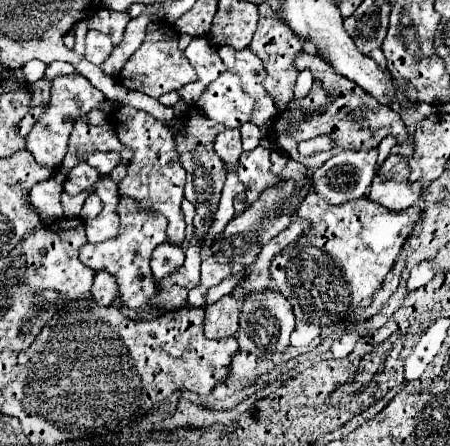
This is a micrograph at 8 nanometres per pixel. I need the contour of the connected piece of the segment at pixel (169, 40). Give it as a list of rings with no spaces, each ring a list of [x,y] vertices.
[[[158,20],[158,22],[150,22],[142,46],[130,56],[118,78],[130,90],[140,90],[152,98],[160,98],[166,92],[178,90],[188,82],[194,82],[196,72],[190,66],[186,54],[178,48],[178,32],[174,30],[174,26],[166,20]]]

